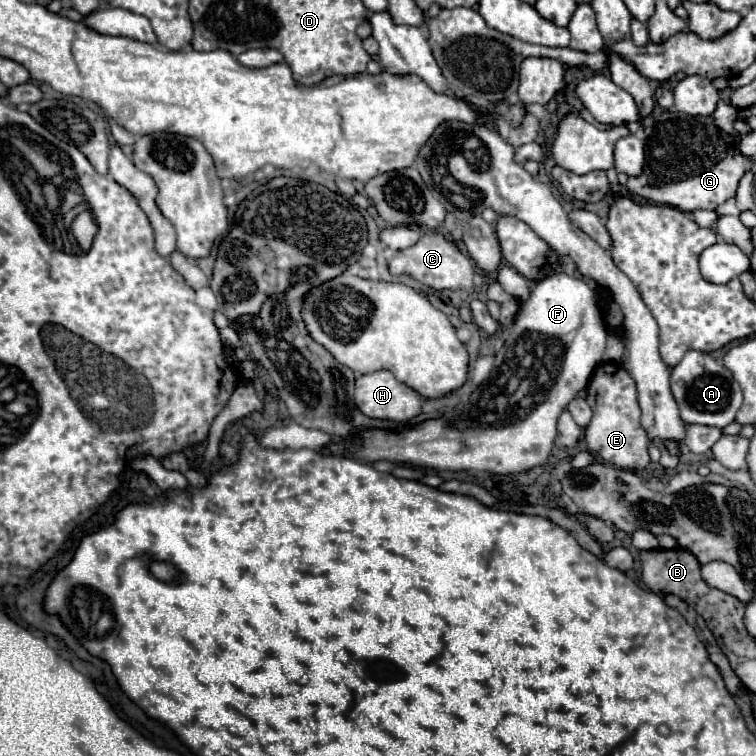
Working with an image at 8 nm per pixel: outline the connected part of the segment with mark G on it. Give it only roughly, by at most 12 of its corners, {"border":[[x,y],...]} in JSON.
{"border":[[736,107],[648,119],[626,187],[718,211],[746,173]]}

